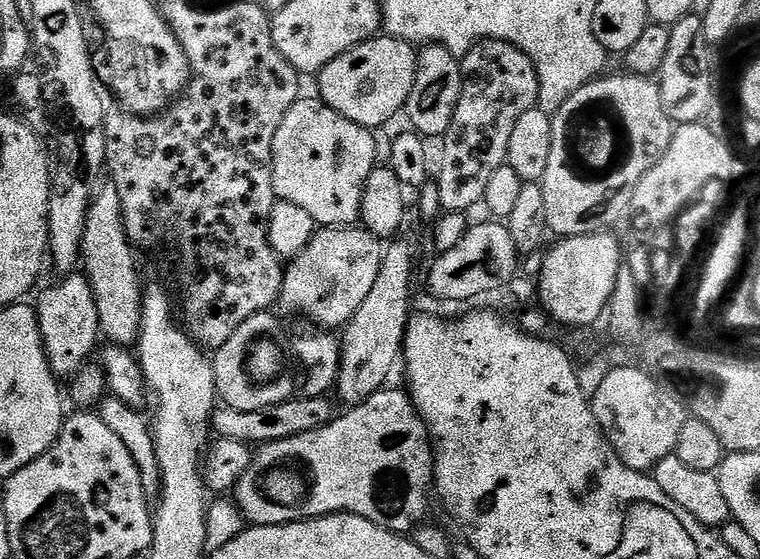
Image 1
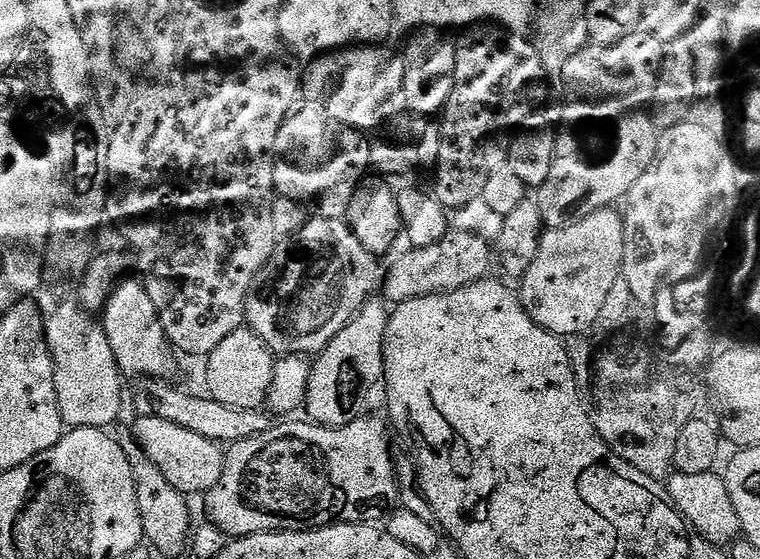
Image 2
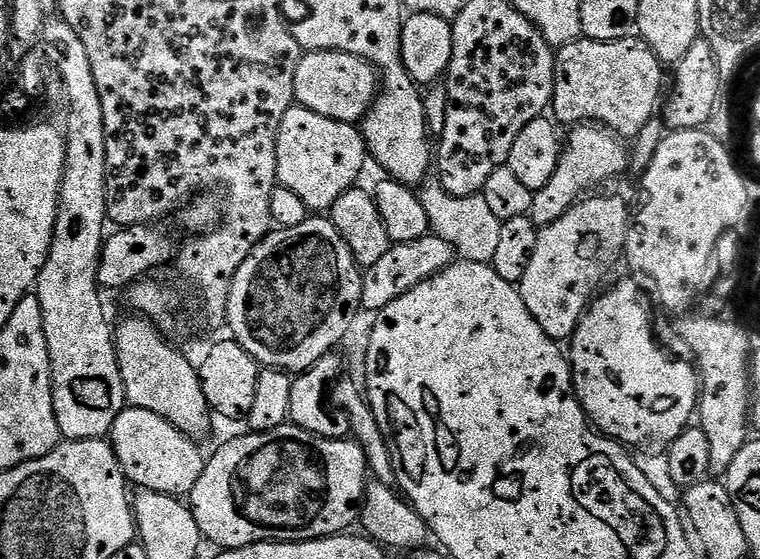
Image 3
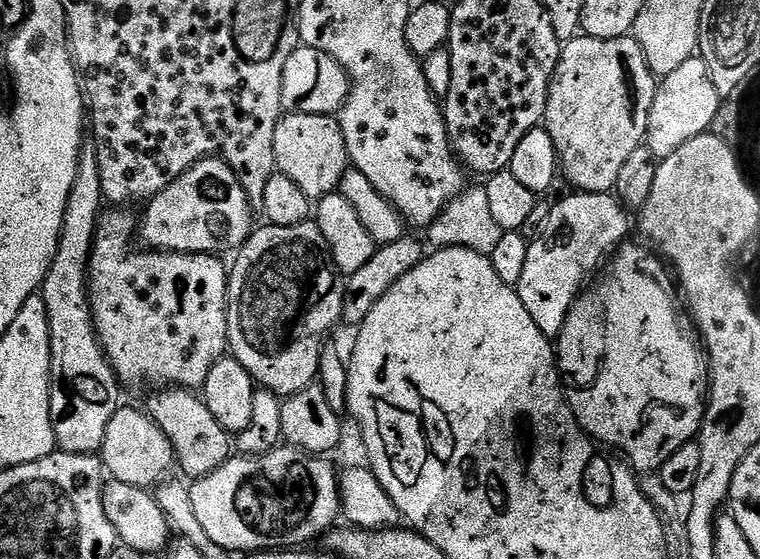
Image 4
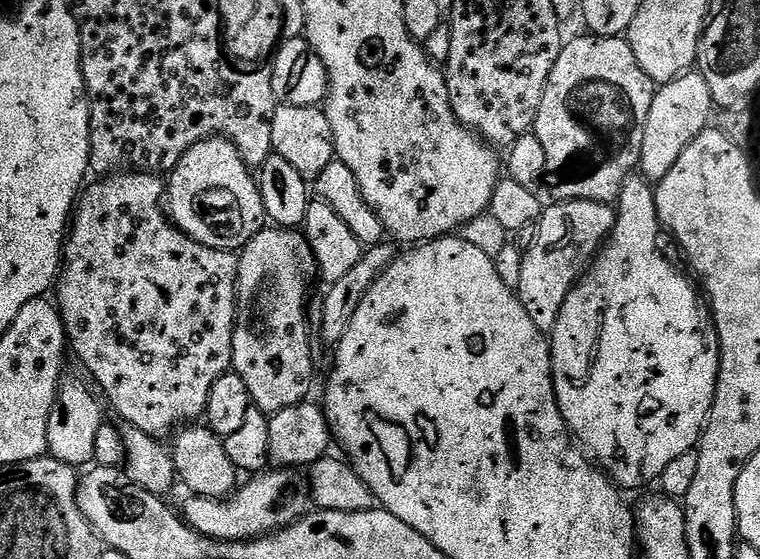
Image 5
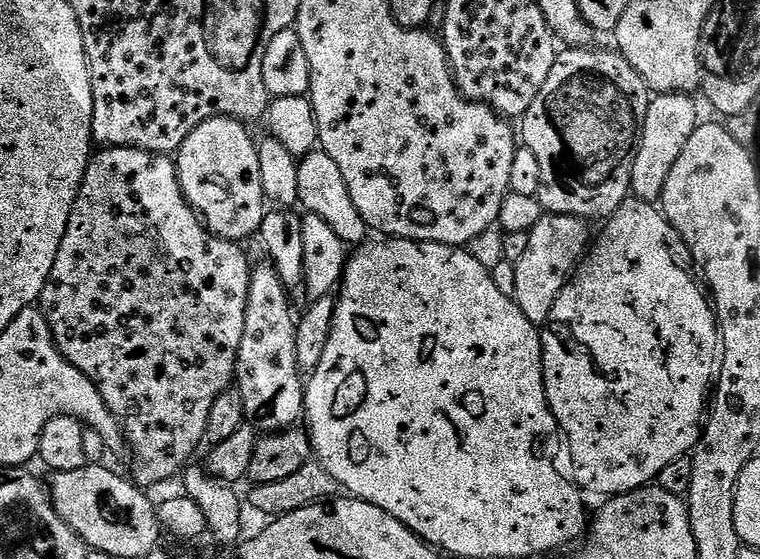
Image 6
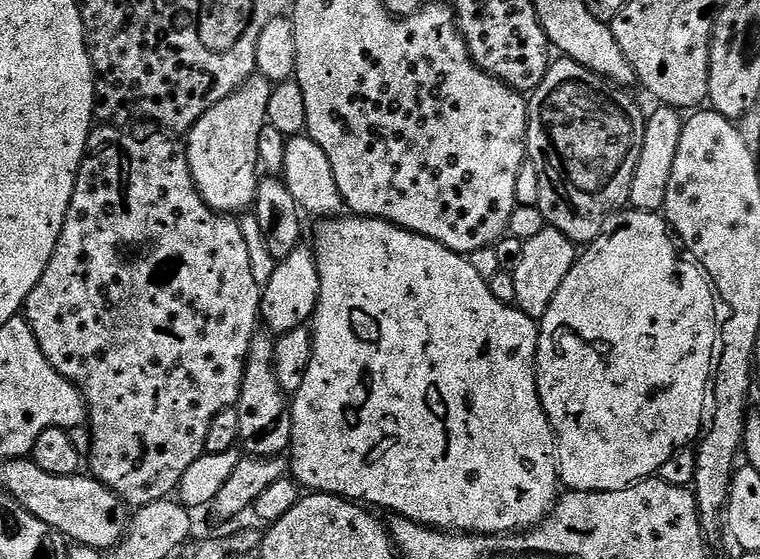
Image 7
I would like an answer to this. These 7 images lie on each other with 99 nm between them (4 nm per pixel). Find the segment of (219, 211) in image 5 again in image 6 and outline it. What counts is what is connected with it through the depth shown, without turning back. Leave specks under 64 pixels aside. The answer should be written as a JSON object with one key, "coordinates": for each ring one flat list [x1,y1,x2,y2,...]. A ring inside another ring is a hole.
{"coordinates":[[215,116,194,129,174,156,176,173,184,197,188,199,188,205,196,211,197,216,203,218,204,226,215,236,221,236,223,240,244,242,247,236,255,237,259,233,266,213,262,170,258,167,257,141,252,140,248,128,247,123,231,120,229,116]]}

